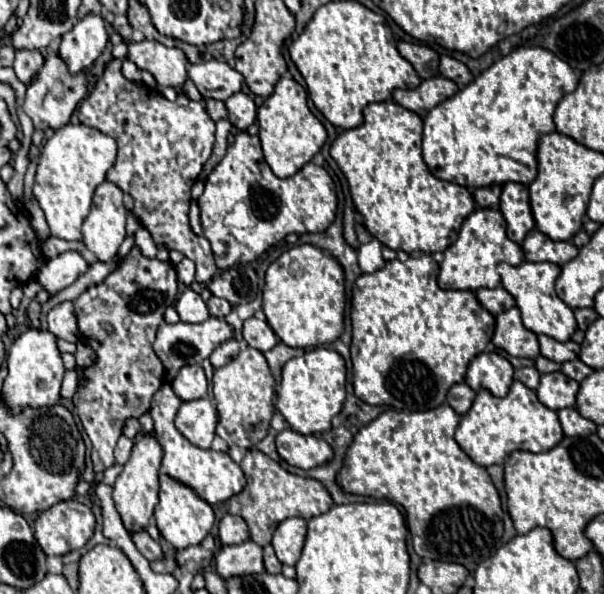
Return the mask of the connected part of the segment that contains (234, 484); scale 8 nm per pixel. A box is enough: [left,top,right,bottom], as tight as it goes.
[150,382,246,504]

